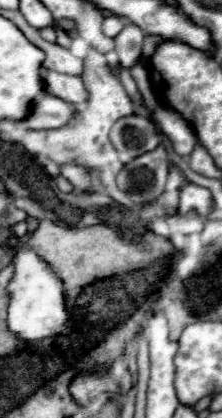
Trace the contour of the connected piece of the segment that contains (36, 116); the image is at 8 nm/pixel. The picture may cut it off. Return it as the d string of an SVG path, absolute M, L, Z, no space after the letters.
M51 93L39 95L37 103L31 109L31 115L21 121L21 127L27 129L59 129L61 125L69 125L71 119L77 115L77 105L61 101Z

